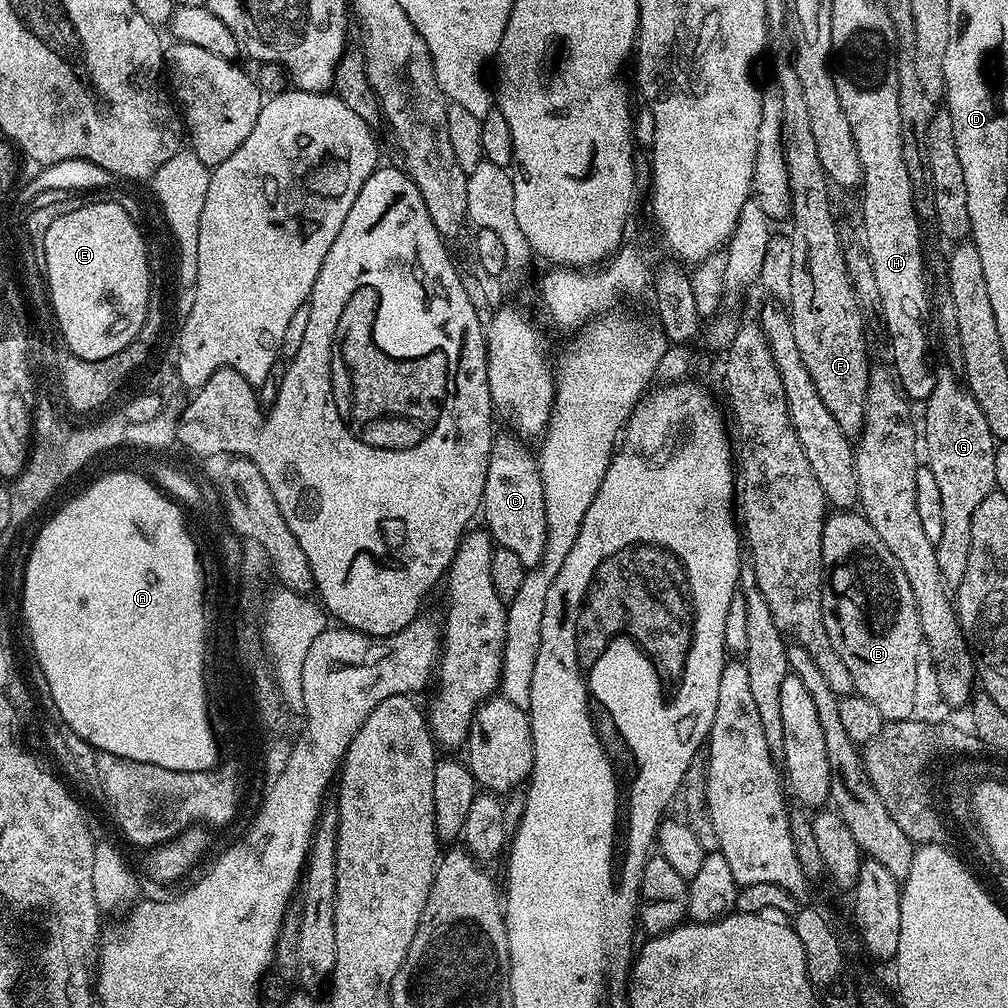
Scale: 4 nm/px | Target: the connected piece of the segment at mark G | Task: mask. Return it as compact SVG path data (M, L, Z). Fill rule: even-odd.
M936 372L934 394L923 401L924 432L922 428L922 452L928 455L926 466L934 474L938 482L938 491L942 498L942 538L936 543L936 557L938 570L942 574L944 583L955 586L962 582L962 574L966 574L966 558L970 558L970 522L974 518L974 510L978 510L982 498L997 491L994 474L994 456L998 441L990 434L986 426L986 418L978 402L962 383L961 377L952 372Z

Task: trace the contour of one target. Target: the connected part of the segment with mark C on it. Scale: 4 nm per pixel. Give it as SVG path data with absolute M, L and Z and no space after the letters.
M515 434L497 435L486 470L486 486L482 520L486 531L499 547L513 552L525 570L537 567L546 550L546 510L542 494L542 478L537 457L525 441Z

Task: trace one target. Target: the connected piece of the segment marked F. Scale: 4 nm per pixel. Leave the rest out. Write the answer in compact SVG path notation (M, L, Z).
M780 60L780 76L774 80L775 85L780 90L782 98L782 128L784 130L784 157L788 162L788 177L790 178L790 192L792 194L792 210L790 213L790 221L792 220L792 232L790 231L791 257L791 291L790 298L786 302L786 311L792 317L792 325L794 326L794 339L798 345L798 354L802 354L802 362L806 366L806 370L810 373L810 379L814 381L814 390L818 390L818 398L822 398L823 405L826 410L830 410L830 414L834 416L834 422L838 422L838 426L842 428L845 435L849 438L859 437L860 429L864 427L864 411L866 410L866 394L868 393L868 373L870 371L870 363L868 364L868 340L864 337L864 320L866 321L865 313L860 311L860 304L856 301L856 291L852 288L852 283L848 277L848 267L844 261L845 245L840 244L840 232L836 229L836 216L832 213L832 200L828 197L828 188L830 189L830 181L828 175L824 173L822 162L818 162L818 146L814 142L814 133L810 131L810 117L806 111L806 97L802 91L802 81L798 78L798 70L794 60Z

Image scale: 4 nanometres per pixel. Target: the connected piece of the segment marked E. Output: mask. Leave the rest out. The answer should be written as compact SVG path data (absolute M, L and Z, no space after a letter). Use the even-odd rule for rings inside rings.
M100 200L97 204L81 203L78 210L70 210L70 214L62 214L62 218L54 218L50 230L46 230L44 242L46 291L50 297L50 307L54 313L54 319L68 344L68 348L73 355L81 360L110 359L110 353L118 354L120 344L124 344L124 340L128 340L128 336L132 336L132 332L136 332L136 324L140 324L140 316L144 316L144 292L148 292L148 276L144 276L144 257L150 253L147 245L144 244L143 234L135 222L132 221L130 212L124 210L120 204L112 200Z

